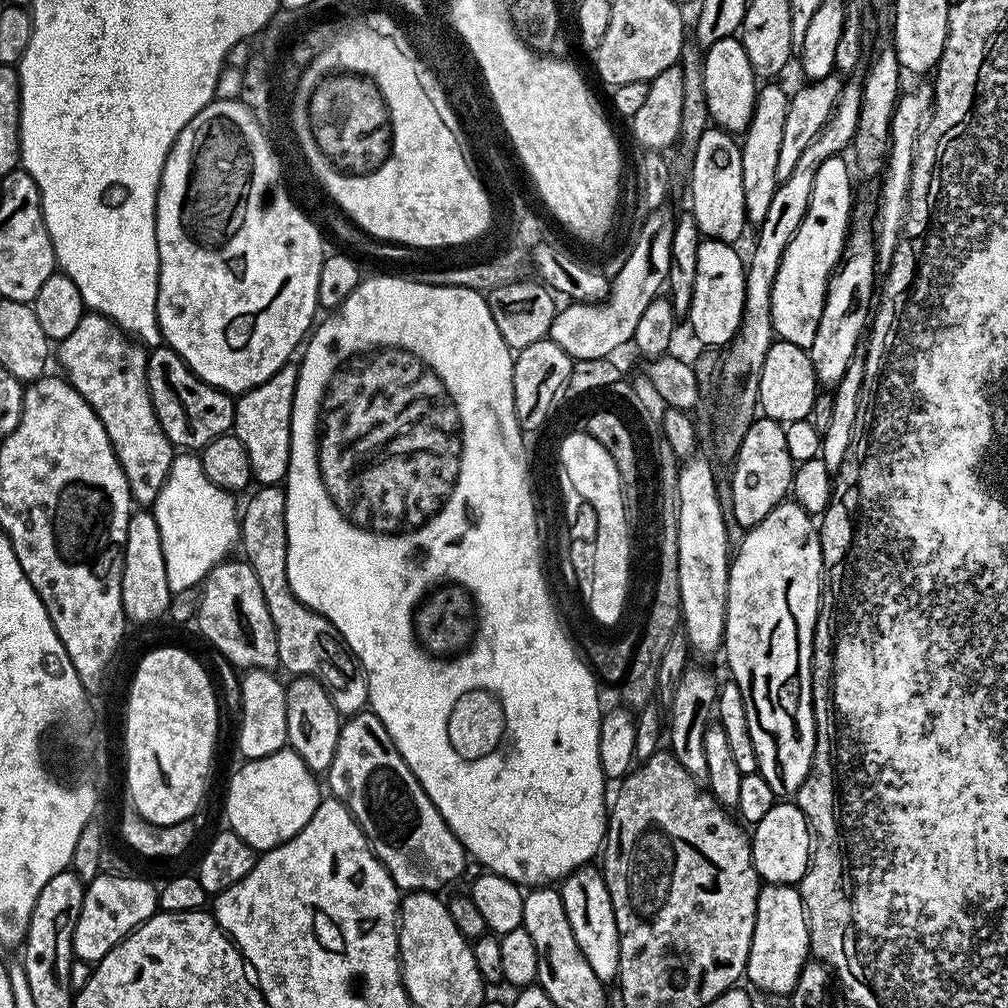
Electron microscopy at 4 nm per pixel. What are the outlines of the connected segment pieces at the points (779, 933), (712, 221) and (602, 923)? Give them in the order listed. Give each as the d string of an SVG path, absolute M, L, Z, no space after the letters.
M765 883L758 894L746 980L772 996L787 997L794 990L800 971L809 960L808 916L804 913L804 900L799 887Z
M709 126L698 142L697 153L694 157L693 168L690 171L692 177L692 203L690 209L697 222L697 228L701 237L709 240L721 240L730 245L737 243L736 239L746 229L746 217L744 214L744 191L742 190L742 154L737 137L731 132L724 131L719 126Z
M595 863L575 868L569 876L565 876L558 891L562 898L562 906L566 906L566 922L570 922L570 930L574 930L574 942L578 942L578 950L582 950L582 958L590 962L590 970L598 974L598 978L608 986L620 975L620 939L618 938L618 922L614 918L614 906L610 902L610 890L604 881L604 873Z

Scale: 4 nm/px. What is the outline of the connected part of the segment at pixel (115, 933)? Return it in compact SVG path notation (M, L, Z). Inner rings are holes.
M96 874L91 881L87 881L84 889L82 910L78 914L78 922L74 926L74 942L72 954L77 960L95 962L101 960L114 946L118 946L135 928L140 928L150 917L158 911L158 888L150 881L131 874Z

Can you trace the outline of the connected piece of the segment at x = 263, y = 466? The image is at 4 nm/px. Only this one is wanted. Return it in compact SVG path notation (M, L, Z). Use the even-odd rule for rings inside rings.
M289 362L266 382L254 386L236 400L234 434L246 446L253 481L260 486L276 486L288 476L290 466L290 414L294 410L294 386L298 367Z

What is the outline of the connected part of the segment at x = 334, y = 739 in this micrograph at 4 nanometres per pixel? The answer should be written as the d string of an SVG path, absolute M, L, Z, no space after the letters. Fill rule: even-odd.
M292 676L289 681L284 690L286 730L288 731L287 747L296 751L298 758L306 762L306 766L313 774L327 773L330 762L334 762L334 750L338 750L338 734L342 723L340 711L334 706L322 682L309 676Z

